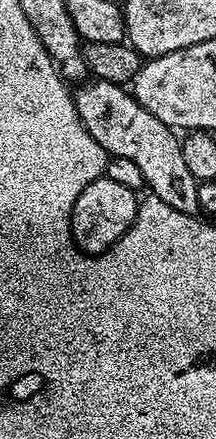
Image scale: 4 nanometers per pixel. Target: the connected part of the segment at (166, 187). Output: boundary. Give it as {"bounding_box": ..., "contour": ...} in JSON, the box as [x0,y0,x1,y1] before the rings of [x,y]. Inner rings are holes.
{"bounding_box":[73,78,200,214],"contour":[[[95,78],[76,85],[73,93],[81,122],[107,155],[133,160],[133,164],[141,168],[146,189],[169,204],[170,208],[177,208],[179,214],[200,213],[197,200],[199,183],[185,165],[180,135],[172,127],[161,124],[153,112],[145,112],[145,108],[141,108],[141,104],[137,104],[131,95],[130,89],[120,83]]]}

